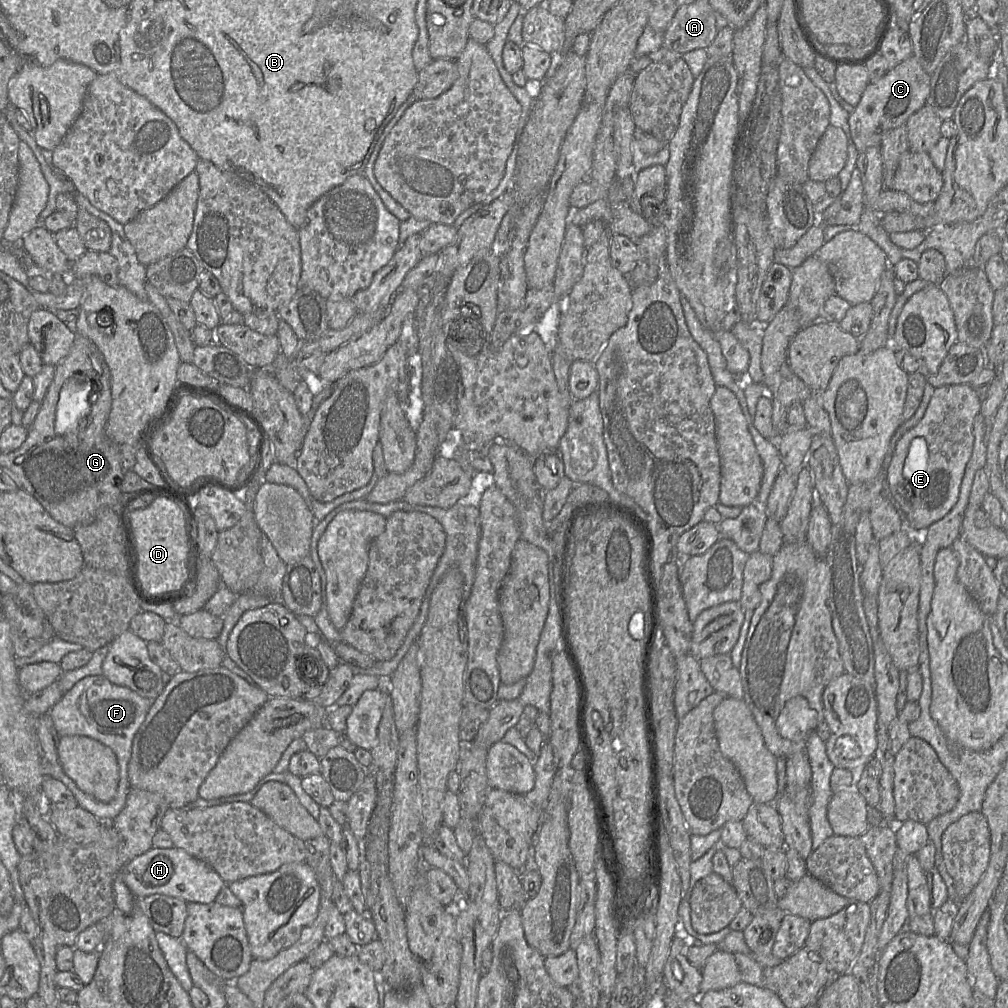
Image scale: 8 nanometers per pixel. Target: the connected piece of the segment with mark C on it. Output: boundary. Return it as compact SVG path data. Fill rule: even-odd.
M911 55L890 69L877 82L869 82L860 102L848 117L852 140L858 152L863 152L871 146L880 145L887 131L906 124L908 118L926 104L930 93L930 81L931 75Z

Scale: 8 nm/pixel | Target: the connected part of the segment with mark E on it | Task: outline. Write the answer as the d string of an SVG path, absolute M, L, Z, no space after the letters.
M970 385L937 387L920 422L897 442L887 472L888 489L915 530L926 530L957 502L965 467L973 450L973 425L980 406L981 398Z

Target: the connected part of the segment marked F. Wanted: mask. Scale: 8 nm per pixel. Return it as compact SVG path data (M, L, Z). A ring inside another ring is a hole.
M100 674L79 680L49 710L59 737L89 737L110 748L115 754L119 766L119 784L117 793L110 802L104 803L94 799L81 791L66 774L62 777L65 785L83 806L99 816L109 817L109 821L112 821L126 804L130 791L128 762L131 757L132 741L153 702L154 699L139 696L126 687L113 684Z

